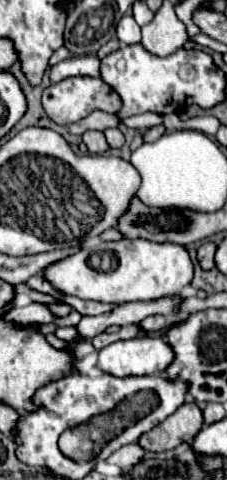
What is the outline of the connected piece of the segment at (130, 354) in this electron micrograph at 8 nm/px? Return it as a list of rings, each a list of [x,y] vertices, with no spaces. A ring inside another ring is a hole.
[[[134,337],[116,341],[98,351],[96,367],[114,377],[162,373],[172,361],[172,349],[162,337]]]

